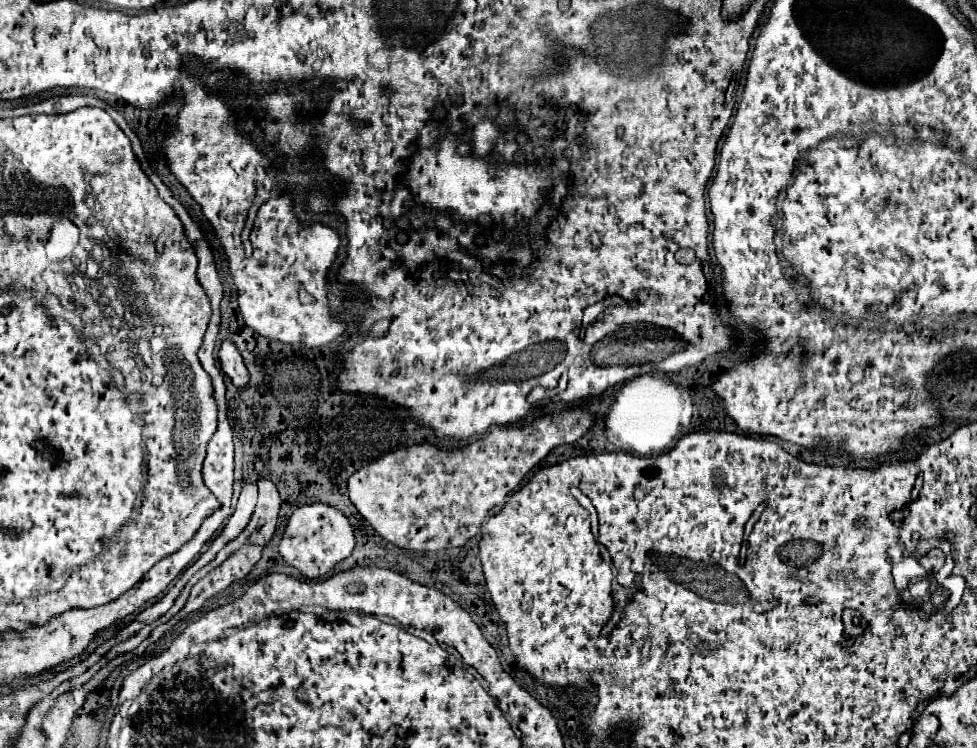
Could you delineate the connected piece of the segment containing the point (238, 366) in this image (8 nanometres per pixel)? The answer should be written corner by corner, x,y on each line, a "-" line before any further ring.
224,340
222,348
220,348
220,366
236,388
242,390
248,386
248,378
250,378
248,370
244,366
244,360
242,360
238,348
230,340

